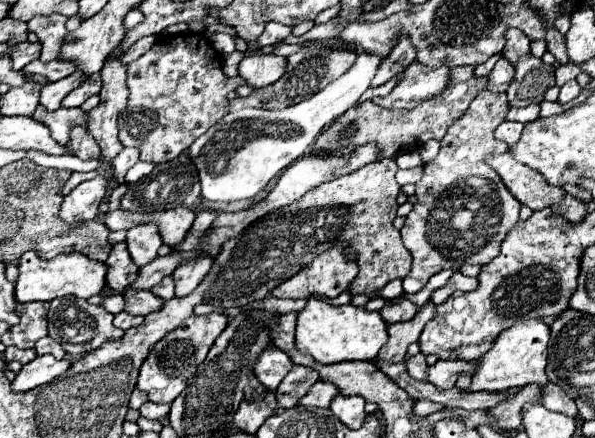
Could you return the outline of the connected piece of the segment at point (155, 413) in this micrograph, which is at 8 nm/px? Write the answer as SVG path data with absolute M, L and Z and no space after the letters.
M148 401L148 403L142 405L140 415L146 417L146 419L156 419L156 421L160 421L160 419L168 417L168 409L170 409L168 403L150 403L150 401Z

